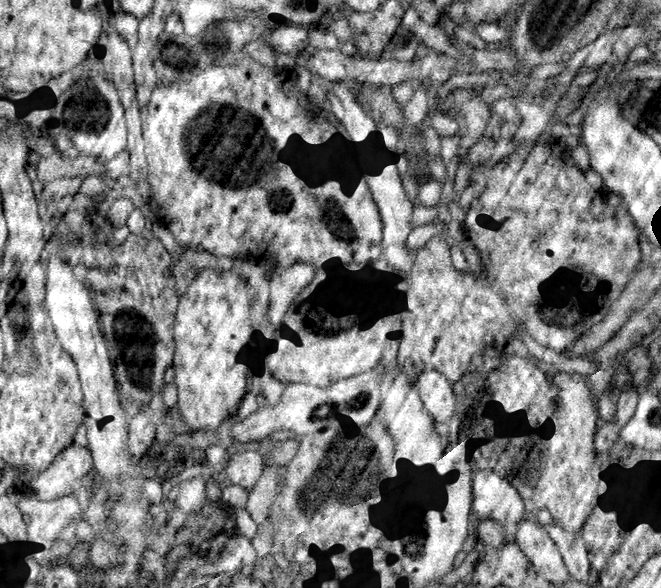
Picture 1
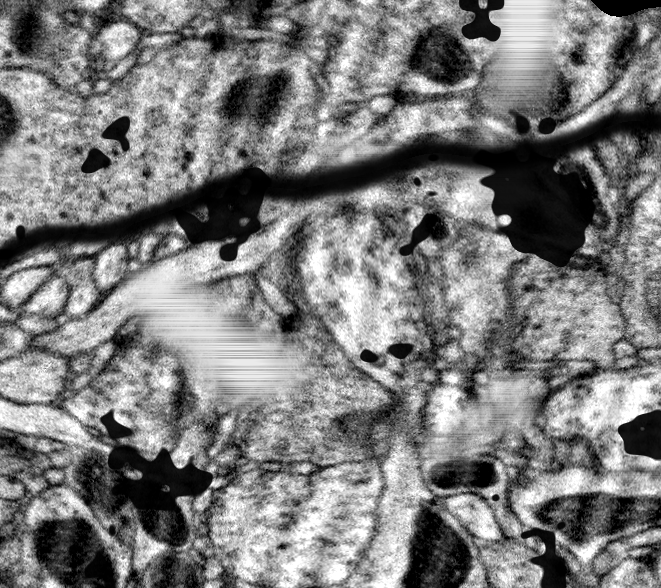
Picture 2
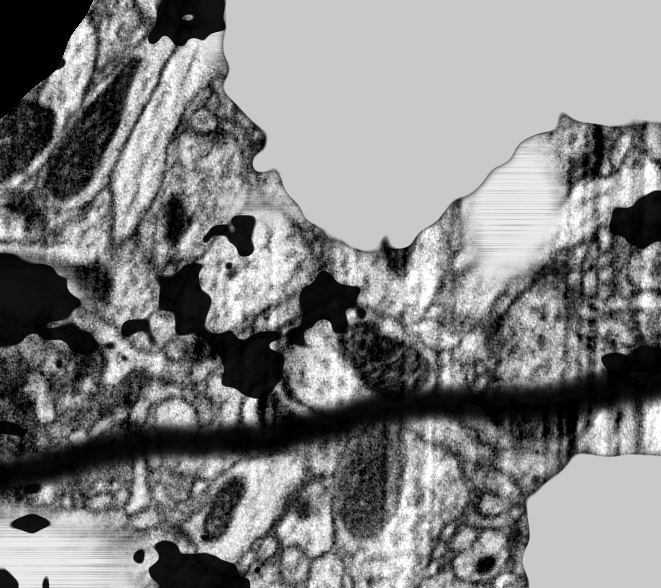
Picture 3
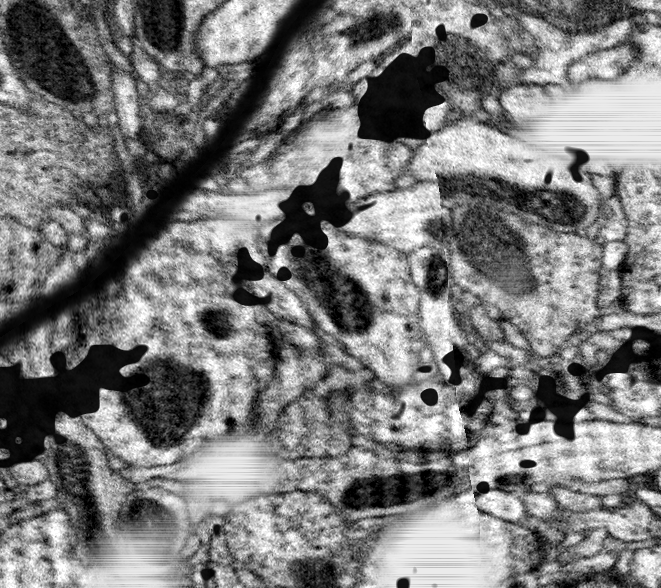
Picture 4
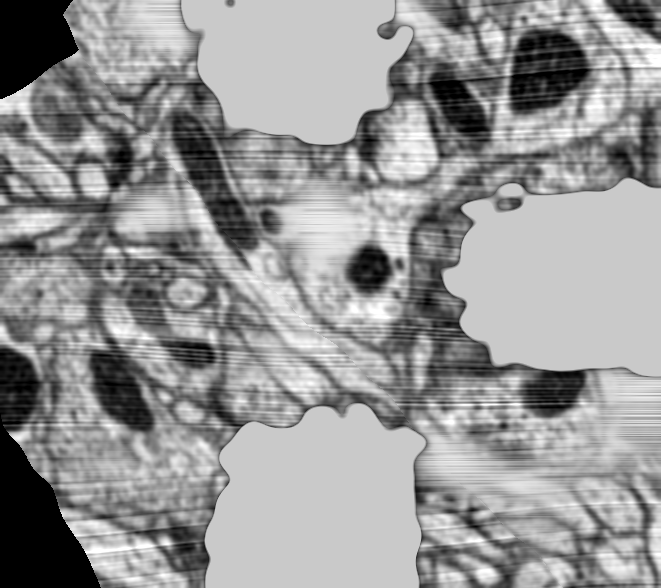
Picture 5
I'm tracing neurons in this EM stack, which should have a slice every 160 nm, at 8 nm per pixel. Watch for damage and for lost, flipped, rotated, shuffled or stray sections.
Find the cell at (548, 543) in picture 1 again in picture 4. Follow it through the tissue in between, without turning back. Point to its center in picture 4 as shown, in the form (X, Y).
(608, 66)

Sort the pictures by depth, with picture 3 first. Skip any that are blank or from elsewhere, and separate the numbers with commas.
3, 1, 4, 5, 2

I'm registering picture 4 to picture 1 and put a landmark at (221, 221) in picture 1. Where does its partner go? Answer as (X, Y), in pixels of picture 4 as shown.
(255, 385)

